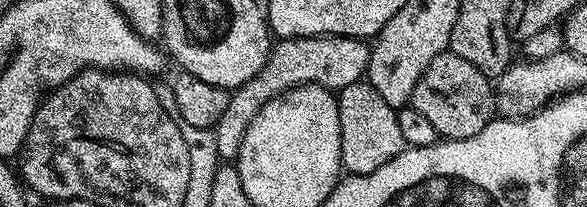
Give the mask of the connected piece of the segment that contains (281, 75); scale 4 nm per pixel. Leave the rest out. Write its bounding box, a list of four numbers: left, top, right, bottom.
[214,34,370,160]

